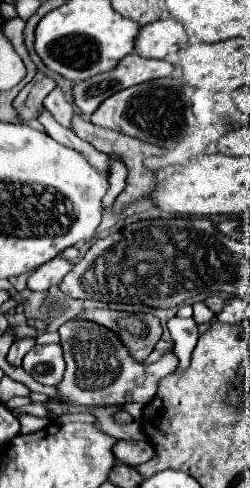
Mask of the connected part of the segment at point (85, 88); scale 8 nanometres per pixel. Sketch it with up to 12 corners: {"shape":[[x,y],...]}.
{"shape":[[123,57],[109,73],[73,85],[75,105],[85,117],[97,105],[133,85],[167,77],[173,65]]}

